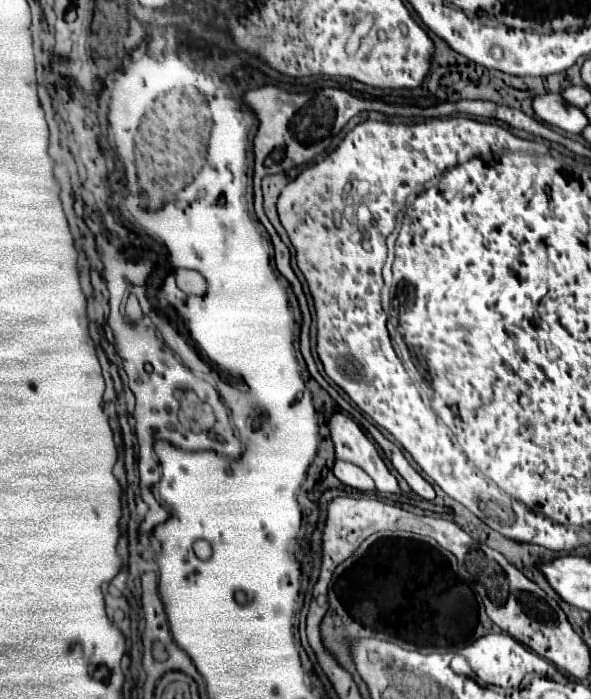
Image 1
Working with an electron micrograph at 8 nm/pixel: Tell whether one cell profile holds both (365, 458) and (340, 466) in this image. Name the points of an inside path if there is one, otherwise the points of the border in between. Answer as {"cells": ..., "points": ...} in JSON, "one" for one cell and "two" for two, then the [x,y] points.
{"cells":"two","points":[[336,460],[348,461],[353,465],[361,467],[375,482],[377,492]]}

